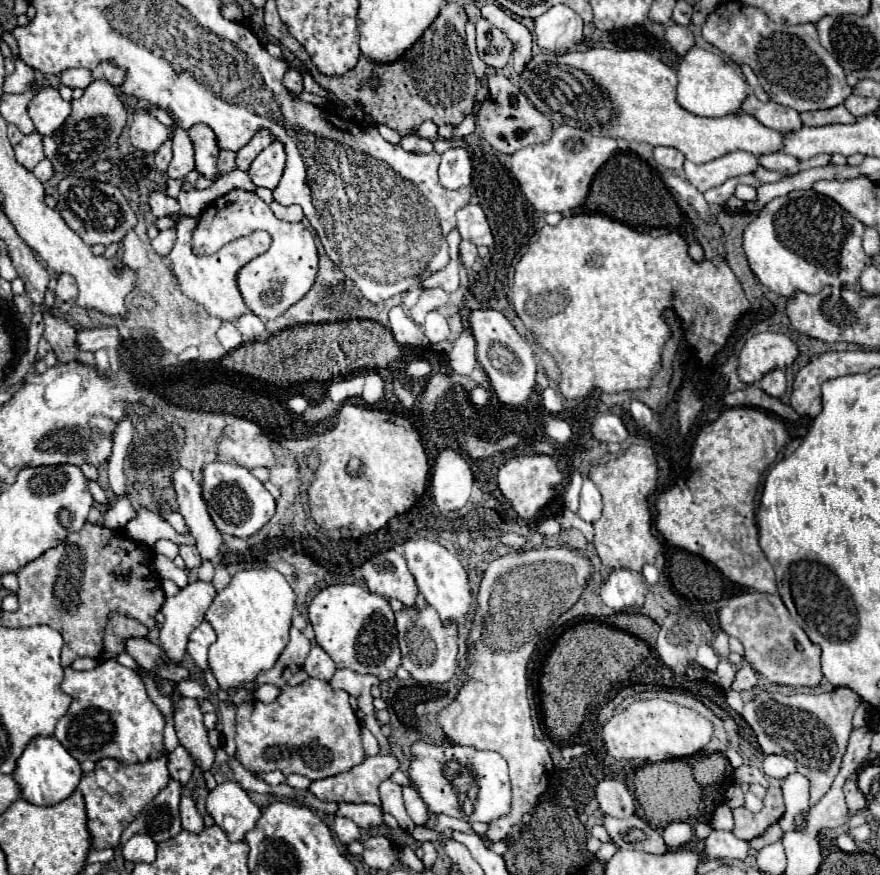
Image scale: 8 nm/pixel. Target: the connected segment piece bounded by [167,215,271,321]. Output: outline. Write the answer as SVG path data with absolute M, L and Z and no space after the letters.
M191 215L179 217L177 227L175 227L177 239L175 239L175 245L171 247L171 251L167 255L167 259L171 261L171 271L173 271L179 287L181 287L181 291L189 299L203 305L211 317L217 317L221 321L235 321L237 317L241 317L241 313L249 311L249 307L245 305L243 295L239 291L237 275L251 259L263 255L269 249L271 237L265 231L255 231L247 237L241 237L233 243L225 245L221 251L217 251L213 255L201 255L199 257L193 253L193 247L191 247L195 227L197 227L197 217L191 217Z

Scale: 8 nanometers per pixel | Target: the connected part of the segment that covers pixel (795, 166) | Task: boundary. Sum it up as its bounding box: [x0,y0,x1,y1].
[761,153,831,173]

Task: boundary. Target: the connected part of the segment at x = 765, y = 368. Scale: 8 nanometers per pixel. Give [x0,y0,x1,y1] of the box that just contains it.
[737,331,799,385]

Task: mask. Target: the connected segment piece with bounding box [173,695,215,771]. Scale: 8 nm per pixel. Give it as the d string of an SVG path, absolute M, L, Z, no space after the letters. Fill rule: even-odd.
M175 697L173 699L173 715L175 715L175 731L181 741L195 759L197 767L209 771L213 765L215 751L207 743L207 729L203 725L203 713L195 699Z

